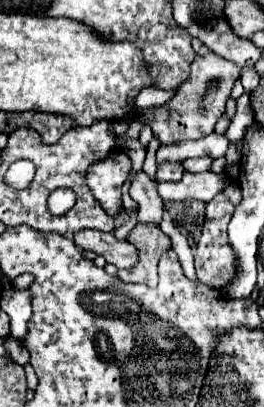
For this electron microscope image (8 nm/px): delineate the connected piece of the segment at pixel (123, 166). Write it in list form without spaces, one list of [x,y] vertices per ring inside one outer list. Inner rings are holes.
[[[115,152],[107,162],[97,162],[87,172],[87,184],[93,198],[101,204],[105,214],[117,218],[123,210],[121,188],[131,172],[131,158],[125,152]]]

